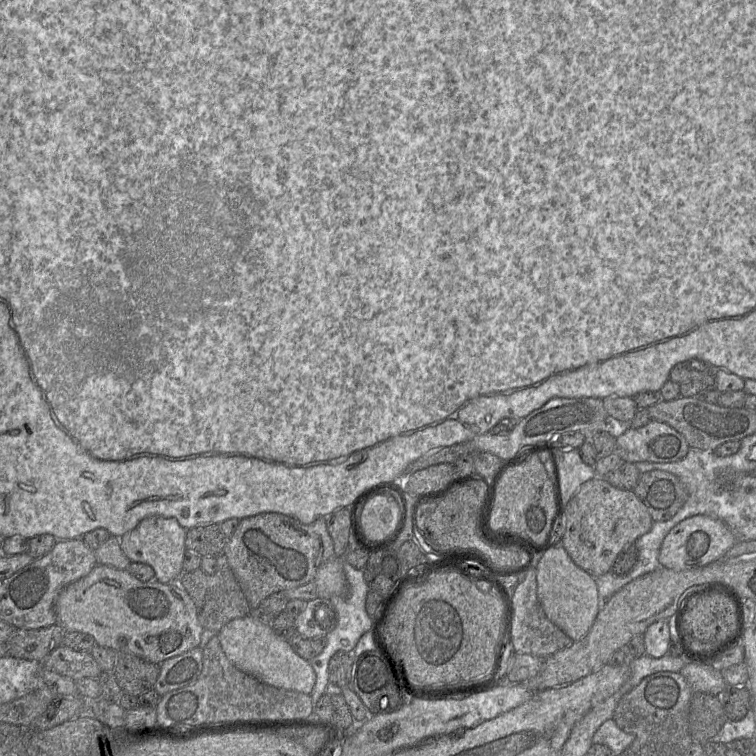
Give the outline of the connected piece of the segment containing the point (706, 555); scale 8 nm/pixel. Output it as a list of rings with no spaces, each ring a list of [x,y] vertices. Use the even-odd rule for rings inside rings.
[[[695,515],[678,523],[666,535],[660,548],[659,563],[661,567],[675,571],[706,566],[723,557],[737,541],[733,531],[721,520]]]

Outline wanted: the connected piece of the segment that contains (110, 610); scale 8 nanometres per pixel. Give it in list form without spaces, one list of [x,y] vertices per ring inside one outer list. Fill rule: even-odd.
[[[96,565],[86,576],[67,585],[59,593],[54,607],[56,624],[64,630],[90,634],[100,646],[112,648],[118,653],[131,653],[157,665],[198,647],[204,630],[193,599],[177,581],[140,581],[127,570],[108,565]]]

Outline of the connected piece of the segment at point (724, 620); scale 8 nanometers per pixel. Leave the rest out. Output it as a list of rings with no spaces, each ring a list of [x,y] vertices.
[[[711,593],[693,598],[681,620],[684,640],[689,648],[704,654],[713,654],[733,639],[739,630],[734,602],[726,595]]]

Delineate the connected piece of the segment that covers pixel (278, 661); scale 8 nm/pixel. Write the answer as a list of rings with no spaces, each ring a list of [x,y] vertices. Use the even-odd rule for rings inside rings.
[[[248,614],[225,624],[217,633],[227,658],[241,671],[267,685],[311,694],[316,675],[309,661],[301,658],[288,641],[277,636],[271,628]]]

